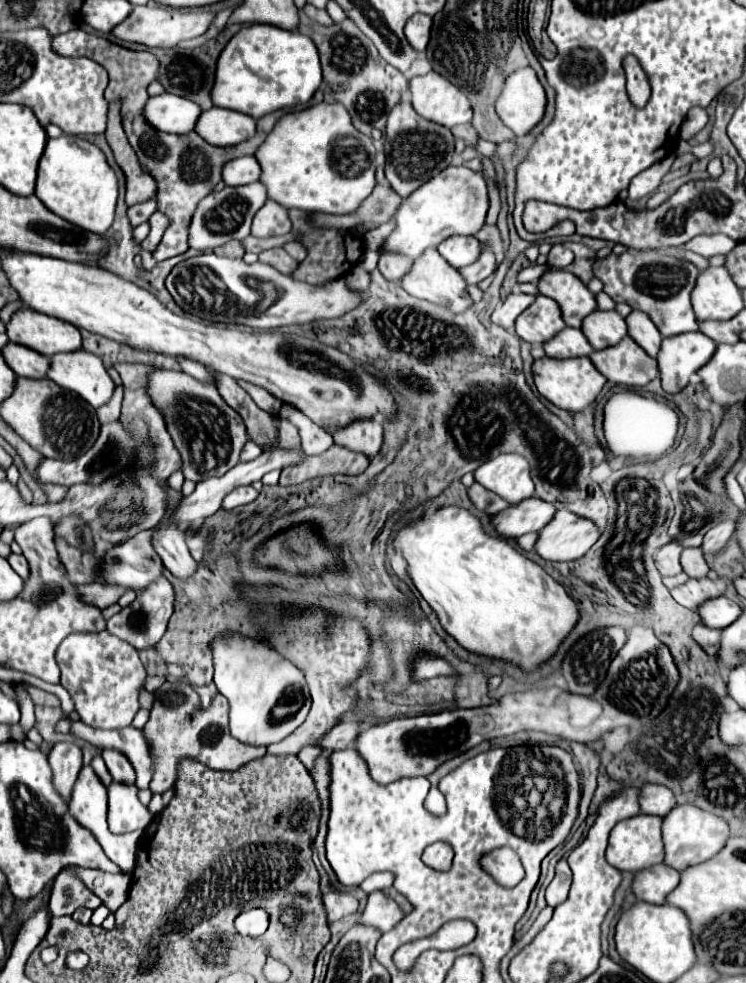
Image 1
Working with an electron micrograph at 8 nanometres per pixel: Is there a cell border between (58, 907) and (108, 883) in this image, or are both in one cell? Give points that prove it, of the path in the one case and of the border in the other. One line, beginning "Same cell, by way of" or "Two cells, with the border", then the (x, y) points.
Two cells, with the border (74, 868), (75, 875), (79, 878), (79, 881), (84, 882), (102, 900), (102, 905)

